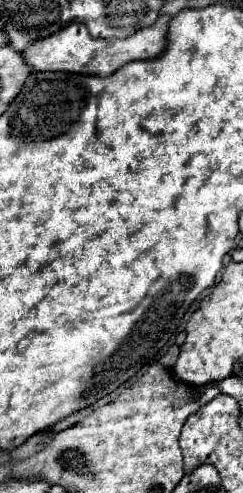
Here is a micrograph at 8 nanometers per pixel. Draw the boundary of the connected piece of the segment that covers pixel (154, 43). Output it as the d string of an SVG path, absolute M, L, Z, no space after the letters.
M159 16L153 26L137 30L137 34L125 38L125 40L95 40L89 36L89 30L85 24L69 24L61 28L57 34L39 38L35 42L29 42L27 48L23 50L25 62L43 72L43 70L53 70L53 72L83 72L83 74L97 74L97 76L109 76L123 64L131 60L147 60L155 58L165 50L165 34L167 34L167 22L169 16Z

